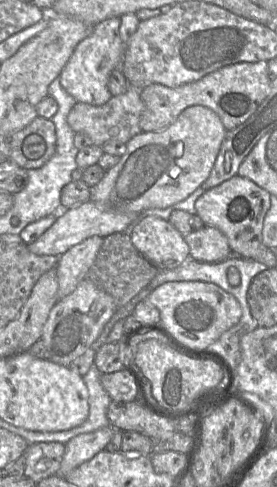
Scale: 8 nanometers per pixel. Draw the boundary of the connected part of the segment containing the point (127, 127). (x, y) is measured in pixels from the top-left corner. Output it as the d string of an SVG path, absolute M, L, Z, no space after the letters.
M129 85L125 93L112 96L108 102L100 106L76 102L67 116L68 124L75 133L83 133L90 137L96 146L101 147L107 141L119 141L126 144L142 132L140 118L145 105L140 94L140 88Z

